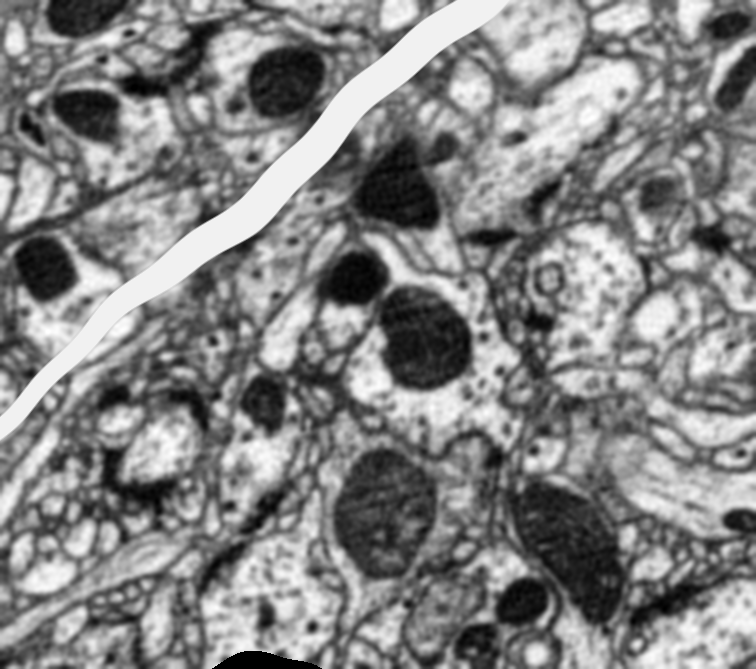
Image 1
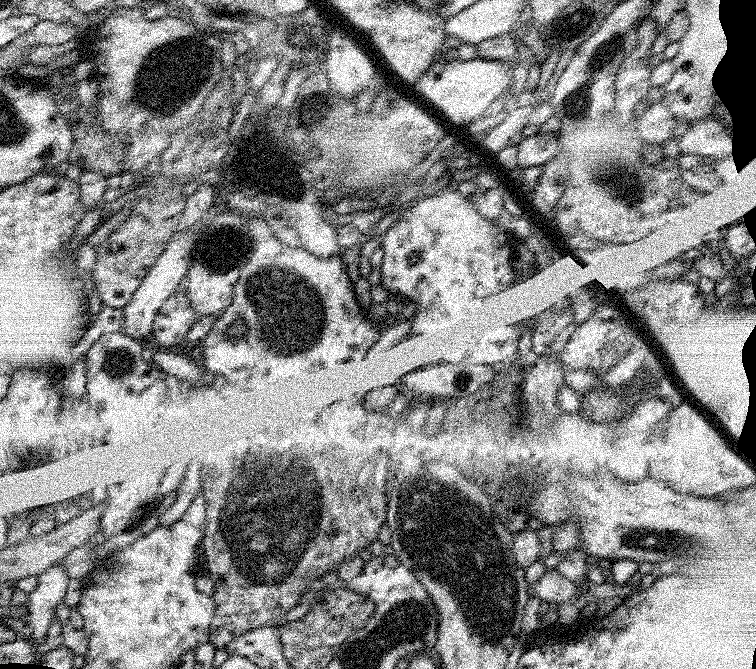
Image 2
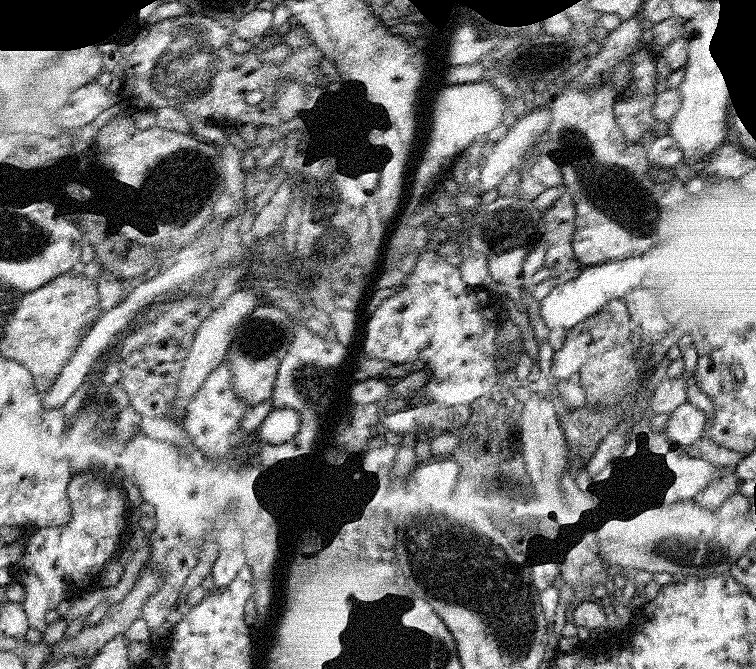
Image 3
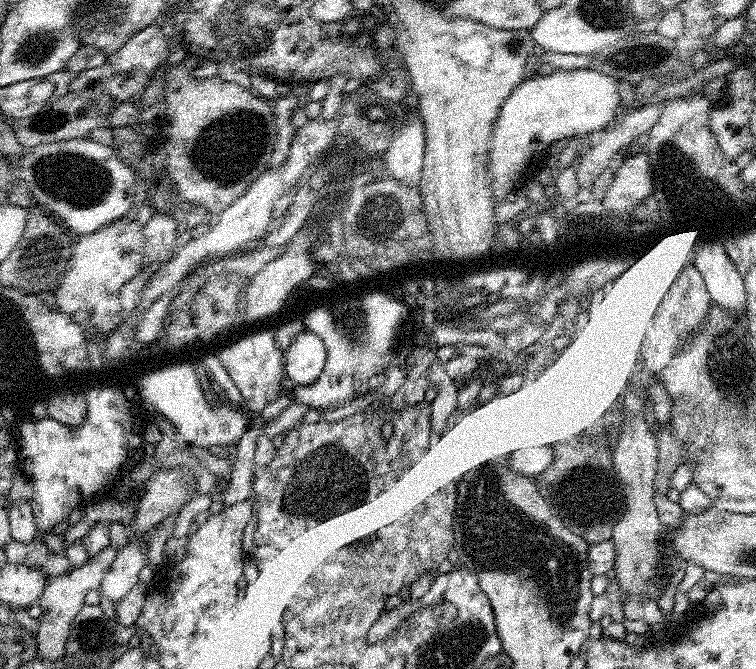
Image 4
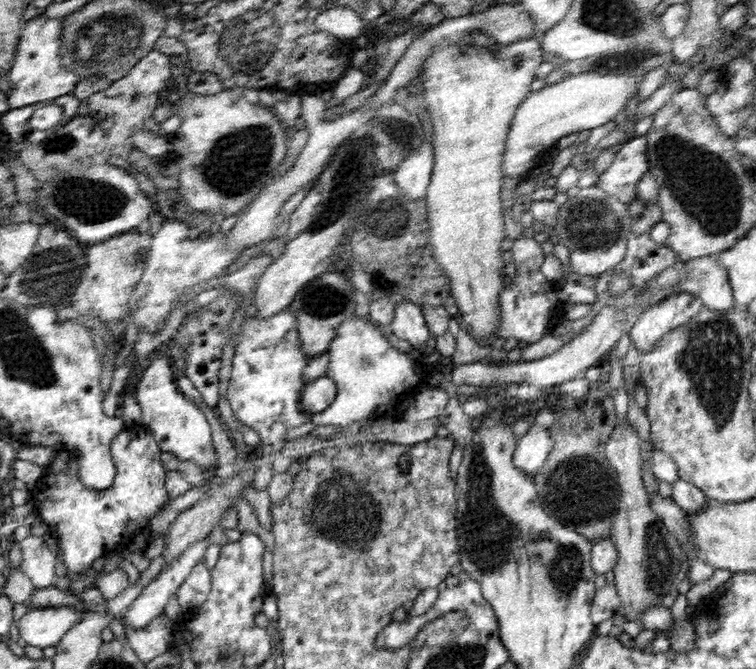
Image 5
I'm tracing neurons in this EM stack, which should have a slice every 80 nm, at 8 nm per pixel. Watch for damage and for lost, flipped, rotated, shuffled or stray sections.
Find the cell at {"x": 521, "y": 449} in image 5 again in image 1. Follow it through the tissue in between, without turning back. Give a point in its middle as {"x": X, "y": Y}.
{"x": 544, "y": 454}

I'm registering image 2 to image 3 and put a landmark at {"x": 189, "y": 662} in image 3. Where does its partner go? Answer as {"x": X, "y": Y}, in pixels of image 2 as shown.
{"x": 132, "y": 584}

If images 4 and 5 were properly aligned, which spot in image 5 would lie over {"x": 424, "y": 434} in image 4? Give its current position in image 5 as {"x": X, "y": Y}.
{"x": 443, "y": 468}

